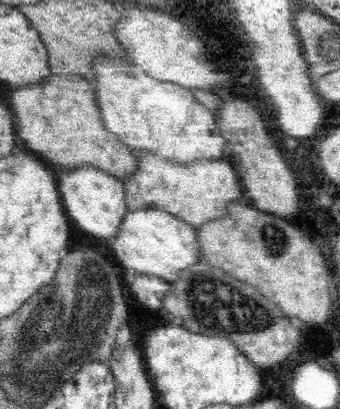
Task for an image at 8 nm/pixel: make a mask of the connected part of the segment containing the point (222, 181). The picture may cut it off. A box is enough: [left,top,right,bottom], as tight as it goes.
[123,150,246,228]

